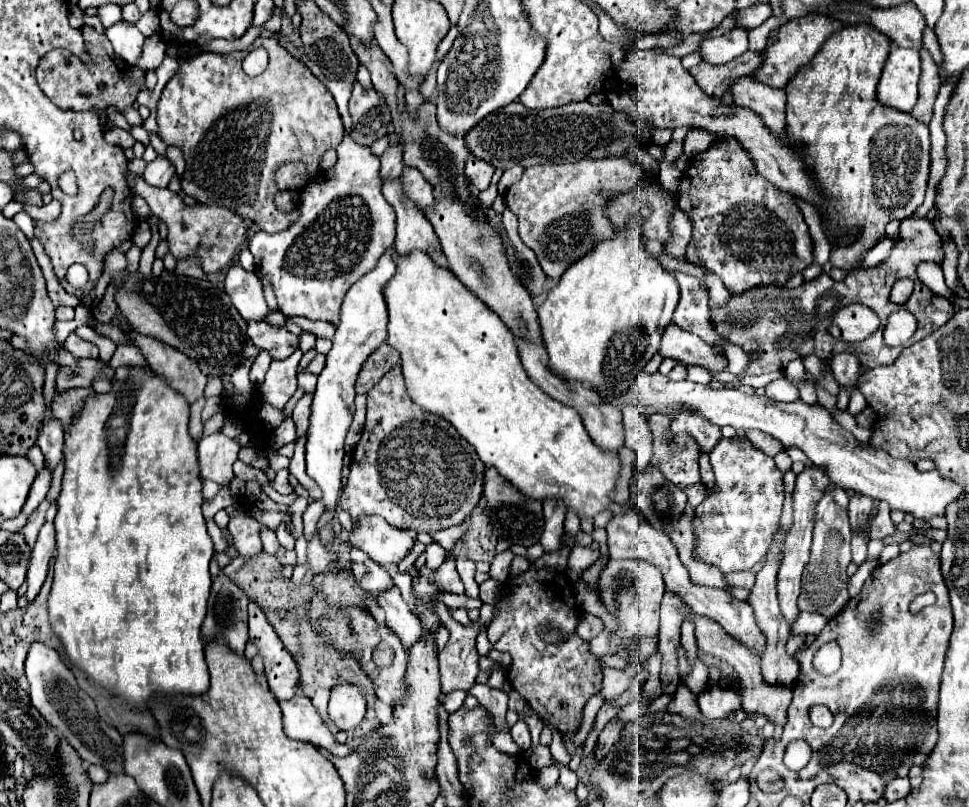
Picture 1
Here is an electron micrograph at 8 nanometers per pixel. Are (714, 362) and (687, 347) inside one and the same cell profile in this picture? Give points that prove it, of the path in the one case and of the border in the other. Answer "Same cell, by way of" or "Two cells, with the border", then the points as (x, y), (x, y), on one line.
Same cell, by way of (688, 346)

